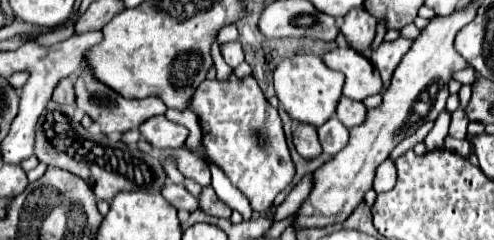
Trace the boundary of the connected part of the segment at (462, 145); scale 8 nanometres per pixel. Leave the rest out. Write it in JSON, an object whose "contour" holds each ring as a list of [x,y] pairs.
{"contour":[[[447,136],[447,138],[445,138],[445,148],[455,150],[455,152],[461,152],[461,156],[463,156],[465,160],[469,160],[469,156],[471,156],[471,144],[469,144],[467,140],[455,140],[455,138]]]}

